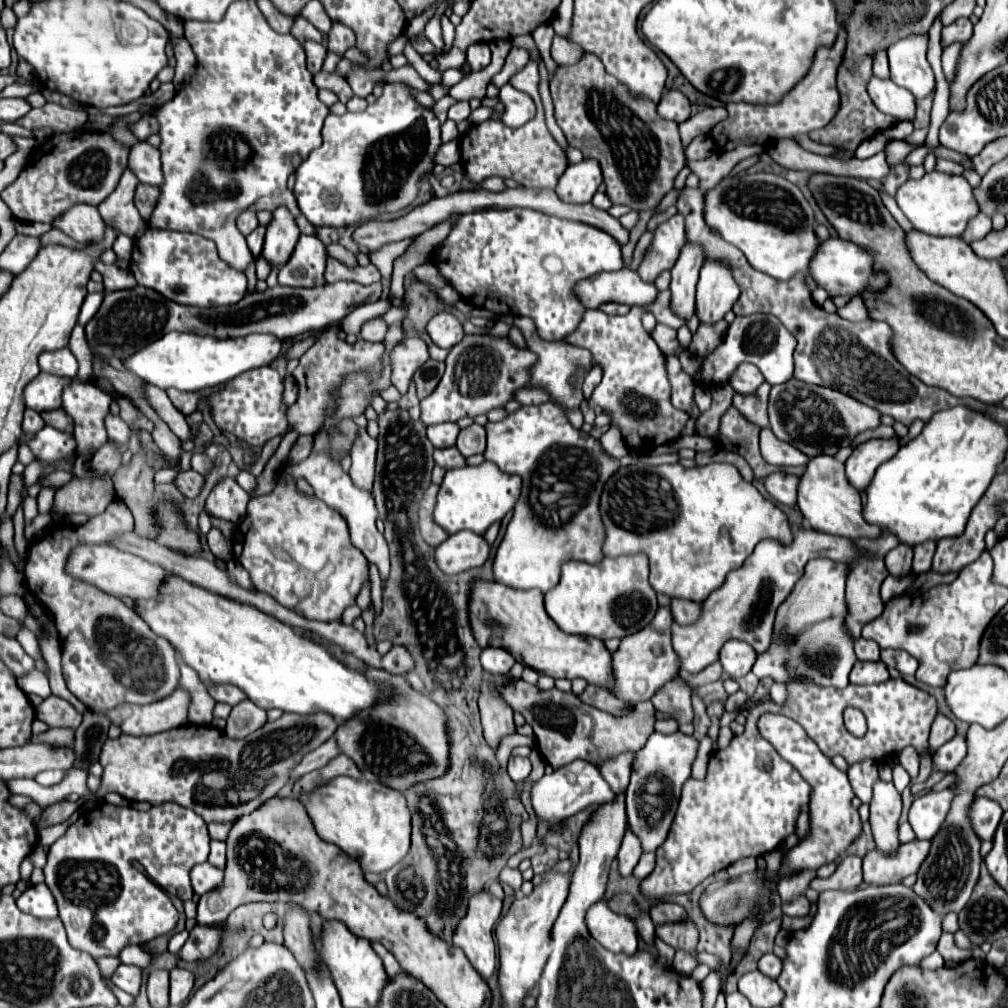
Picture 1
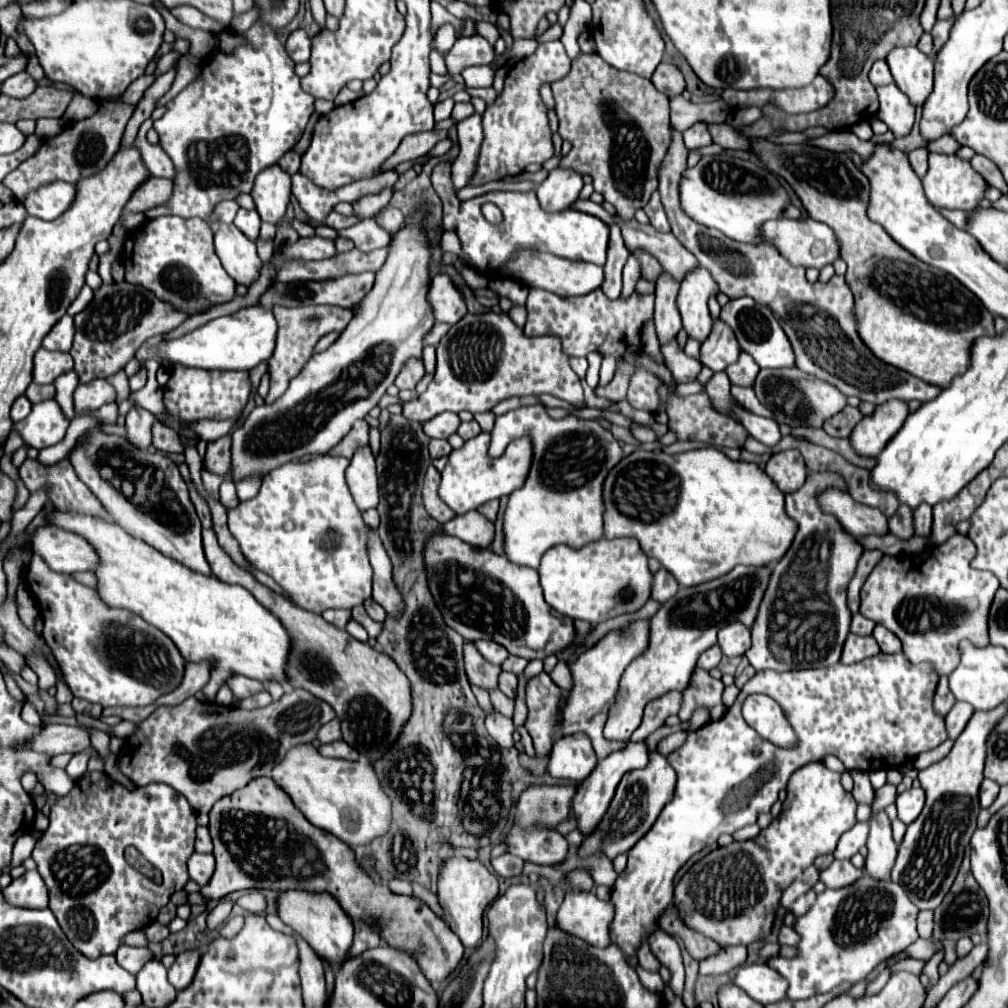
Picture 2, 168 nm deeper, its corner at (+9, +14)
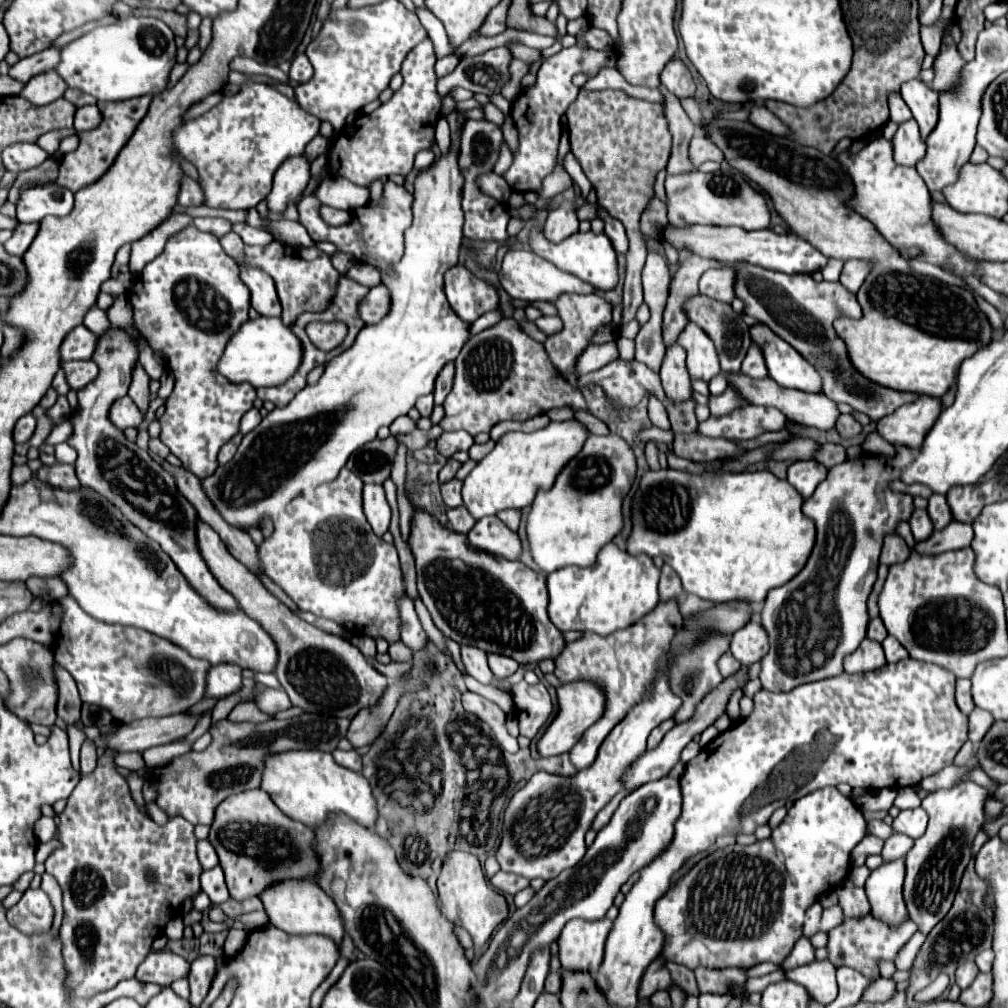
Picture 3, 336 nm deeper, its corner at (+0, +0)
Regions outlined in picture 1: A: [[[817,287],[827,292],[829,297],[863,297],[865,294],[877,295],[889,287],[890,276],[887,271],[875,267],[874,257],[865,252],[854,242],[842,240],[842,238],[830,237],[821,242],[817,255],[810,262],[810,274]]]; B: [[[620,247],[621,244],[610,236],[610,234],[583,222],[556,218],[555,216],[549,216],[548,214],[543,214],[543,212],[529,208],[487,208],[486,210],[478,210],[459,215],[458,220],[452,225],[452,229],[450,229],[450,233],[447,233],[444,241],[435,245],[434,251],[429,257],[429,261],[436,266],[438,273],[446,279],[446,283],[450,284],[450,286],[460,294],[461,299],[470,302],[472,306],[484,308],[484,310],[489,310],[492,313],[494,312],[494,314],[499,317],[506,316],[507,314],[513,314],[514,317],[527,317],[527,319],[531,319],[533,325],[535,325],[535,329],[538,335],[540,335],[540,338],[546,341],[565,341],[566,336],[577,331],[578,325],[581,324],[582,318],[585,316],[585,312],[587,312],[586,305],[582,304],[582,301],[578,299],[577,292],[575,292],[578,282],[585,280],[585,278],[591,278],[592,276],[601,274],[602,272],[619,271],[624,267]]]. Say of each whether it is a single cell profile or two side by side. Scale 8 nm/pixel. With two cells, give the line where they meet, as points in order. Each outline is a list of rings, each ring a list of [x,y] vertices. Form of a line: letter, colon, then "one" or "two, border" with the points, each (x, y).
A: one
B: one

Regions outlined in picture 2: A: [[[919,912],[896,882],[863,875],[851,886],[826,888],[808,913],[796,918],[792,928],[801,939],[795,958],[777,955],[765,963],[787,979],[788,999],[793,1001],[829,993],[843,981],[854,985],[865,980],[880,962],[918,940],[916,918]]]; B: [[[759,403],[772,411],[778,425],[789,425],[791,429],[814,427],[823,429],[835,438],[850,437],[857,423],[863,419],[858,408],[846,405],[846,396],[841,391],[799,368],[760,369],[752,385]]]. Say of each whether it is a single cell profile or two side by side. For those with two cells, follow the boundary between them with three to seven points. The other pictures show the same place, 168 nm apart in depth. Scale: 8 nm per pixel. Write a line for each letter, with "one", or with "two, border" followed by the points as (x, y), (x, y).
A: one
B: two, border (846, 405), (839, 412), (829, 417), (823, 423), (822, 428)

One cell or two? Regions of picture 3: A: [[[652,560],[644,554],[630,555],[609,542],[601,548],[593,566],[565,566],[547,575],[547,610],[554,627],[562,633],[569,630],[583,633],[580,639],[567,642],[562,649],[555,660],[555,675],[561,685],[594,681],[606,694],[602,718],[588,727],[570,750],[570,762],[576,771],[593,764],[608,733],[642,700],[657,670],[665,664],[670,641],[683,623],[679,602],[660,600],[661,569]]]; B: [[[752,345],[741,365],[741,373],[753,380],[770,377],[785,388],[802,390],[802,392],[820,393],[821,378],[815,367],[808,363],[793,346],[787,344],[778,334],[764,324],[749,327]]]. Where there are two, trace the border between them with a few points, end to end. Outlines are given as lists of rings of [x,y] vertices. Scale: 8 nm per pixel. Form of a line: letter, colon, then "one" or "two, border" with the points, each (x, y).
A: two, border (660, 600), (648, 613), (628, 627), (605, 635), (592, 631), (585, 631), (583, 633)
B: two, border (753, 344), (761, 352), (769, 376)

